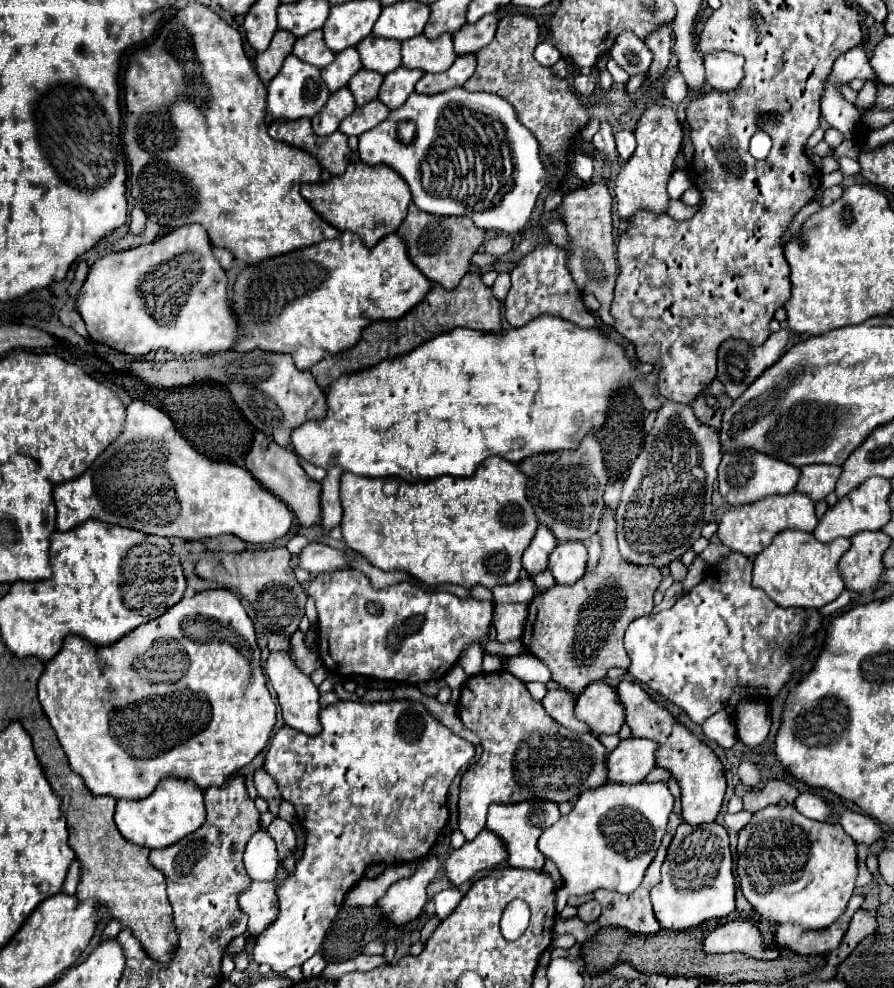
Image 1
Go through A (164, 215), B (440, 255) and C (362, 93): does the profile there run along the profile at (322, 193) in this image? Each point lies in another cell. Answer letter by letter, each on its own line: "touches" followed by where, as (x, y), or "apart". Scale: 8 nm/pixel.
A: touches (314, 209)
B: touches (403, 218)
C: apart

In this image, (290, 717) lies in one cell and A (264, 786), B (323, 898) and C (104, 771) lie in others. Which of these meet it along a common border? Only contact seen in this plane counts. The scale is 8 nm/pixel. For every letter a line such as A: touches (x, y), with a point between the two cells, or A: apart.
A: apart
B: touches (306, 733)
C: touches (264, 673)

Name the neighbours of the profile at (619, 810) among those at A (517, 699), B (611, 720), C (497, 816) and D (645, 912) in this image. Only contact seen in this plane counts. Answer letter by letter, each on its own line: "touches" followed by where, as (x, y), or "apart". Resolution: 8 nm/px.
A: touches (588, 789)
B: apart
C: touches (541, 834)
D: touches (644, 871)

